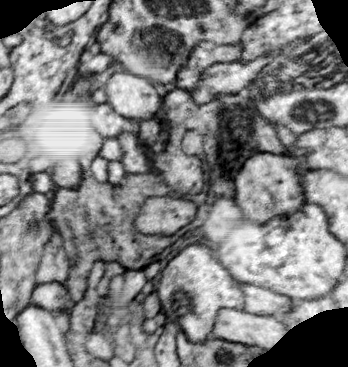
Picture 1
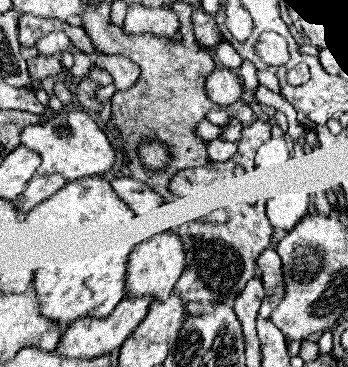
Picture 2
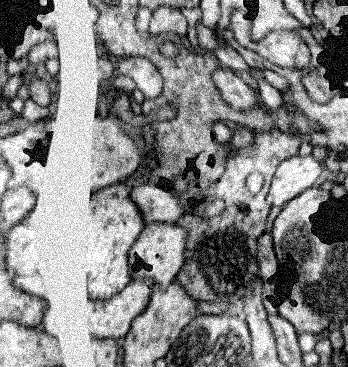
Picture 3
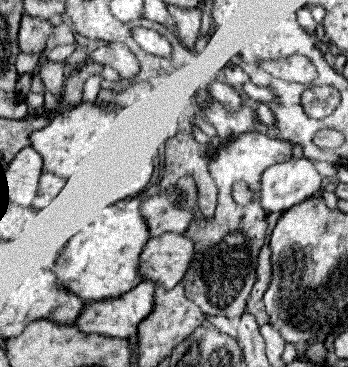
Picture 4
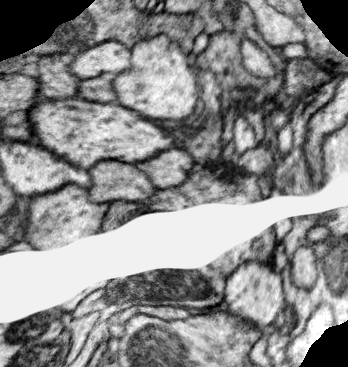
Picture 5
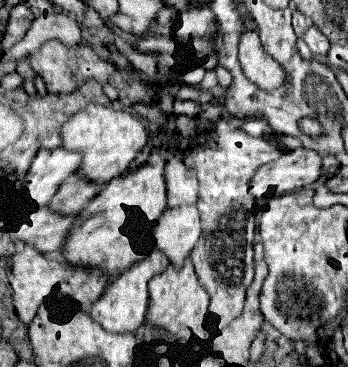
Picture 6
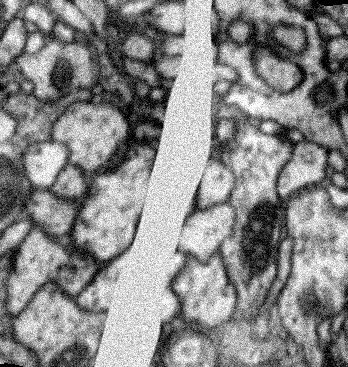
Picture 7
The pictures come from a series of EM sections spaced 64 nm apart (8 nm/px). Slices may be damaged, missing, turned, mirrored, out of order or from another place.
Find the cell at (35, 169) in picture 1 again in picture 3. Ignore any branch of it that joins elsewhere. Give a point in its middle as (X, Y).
(274, 99)

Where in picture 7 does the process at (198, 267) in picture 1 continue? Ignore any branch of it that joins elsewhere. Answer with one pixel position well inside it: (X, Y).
(92, 134)

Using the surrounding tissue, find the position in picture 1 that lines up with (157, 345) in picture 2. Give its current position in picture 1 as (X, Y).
(329, 141)

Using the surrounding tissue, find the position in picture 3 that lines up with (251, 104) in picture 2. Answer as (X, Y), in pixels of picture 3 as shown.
(276, 115)

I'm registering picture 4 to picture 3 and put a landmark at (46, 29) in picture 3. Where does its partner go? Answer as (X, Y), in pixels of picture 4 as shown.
(58, 18)

